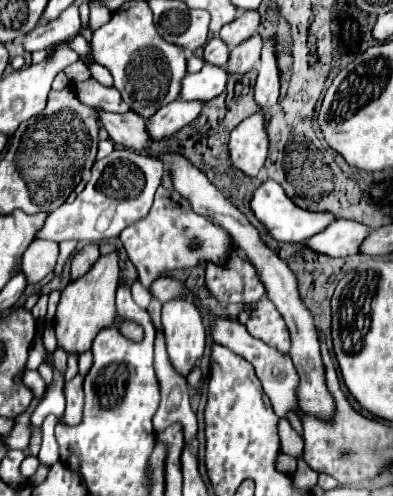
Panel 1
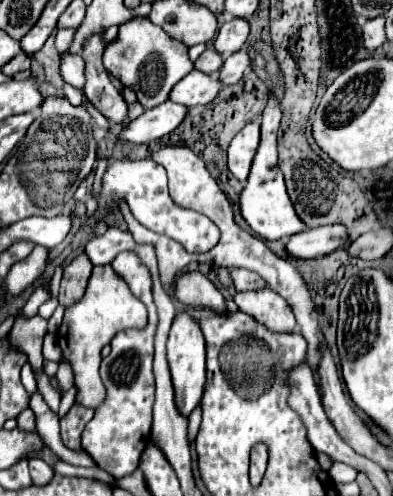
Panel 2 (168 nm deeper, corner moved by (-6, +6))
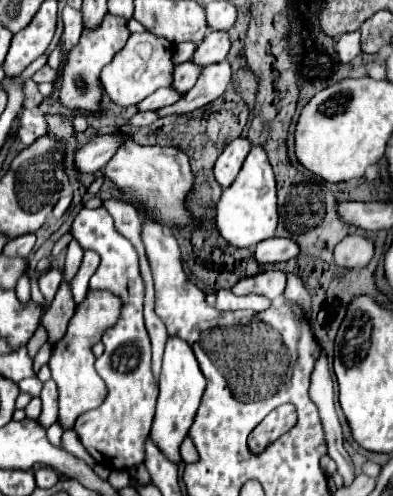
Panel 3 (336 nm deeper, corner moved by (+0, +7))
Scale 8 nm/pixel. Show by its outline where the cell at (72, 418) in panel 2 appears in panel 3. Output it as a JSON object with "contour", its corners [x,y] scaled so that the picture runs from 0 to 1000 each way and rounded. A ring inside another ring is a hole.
{"contour":[[[163,865],[153,901],[158,901],[163,909],[173,909],[178,917],[188,917],[188,921],[198,921],[198,925],[219,929],[229,942],[239,942],[239,938],[244,938],[244,933],[234,929],[234,921],[224,917],[224,909],[219,909],[219,905],[209,901],[209,893],[198,889],[198,881],[193,881],[193,869],[188,869],[188,865]]]}

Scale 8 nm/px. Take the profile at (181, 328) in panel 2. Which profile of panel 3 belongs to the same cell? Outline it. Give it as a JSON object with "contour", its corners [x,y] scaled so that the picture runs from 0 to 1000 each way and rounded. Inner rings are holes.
{"contour":[[[427,679],[417,728],[412,728],[412,752],[407,752],[407,796],[397,817],[397,841],[392,841],[382,877],[397,889],[402,905],[412,905],[412,913],[422,913],[422,921],[433,921],[443,933],[463,929],[453,901],[463,893],[463,881],[473,881],[489,857],[519,780],[524,780],[524,764],[514,760],[514,748],[504,740],[504,728],[483,696],[463,688],[458,679]]]}

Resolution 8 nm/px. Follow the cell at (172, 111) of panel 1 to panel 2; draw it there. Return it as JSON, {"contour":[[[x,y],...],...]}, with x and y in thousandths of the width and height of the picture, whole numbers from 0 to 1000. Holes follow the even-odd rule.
{"contour":[[[427,202],[387,222],[372,222],[356,238],[316,254],[316,262],[300,270],[300,282],[331,290],[377,290],[387,282],[407,282],[412,274],[433,270],[458,254],[473,234],[473,222],[473,214]]]}

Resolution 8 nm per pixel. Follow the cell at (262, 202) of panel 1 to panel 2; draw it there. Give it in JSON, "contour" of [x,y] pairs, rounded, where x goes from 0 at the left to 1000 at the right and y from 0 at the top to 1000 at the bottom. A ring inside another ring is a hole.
{"contour":[[[687,194],[682,214],[667,230],[667,266],[662,266],[662,294],[651,302],[636,355],[626,363],[626,375],[611,387],[611,431],[626,444],[626,452],[641,460],[641,468],[667,484],[728,484],[743,472],[758,472],[774,464],[768,444],[753,435],[748,415],[733,399],[728,371],[718,359],[718,343],[707,339],[707,302],[702,302],[702,270],[712,250],[718,226],[702,202]]]}

